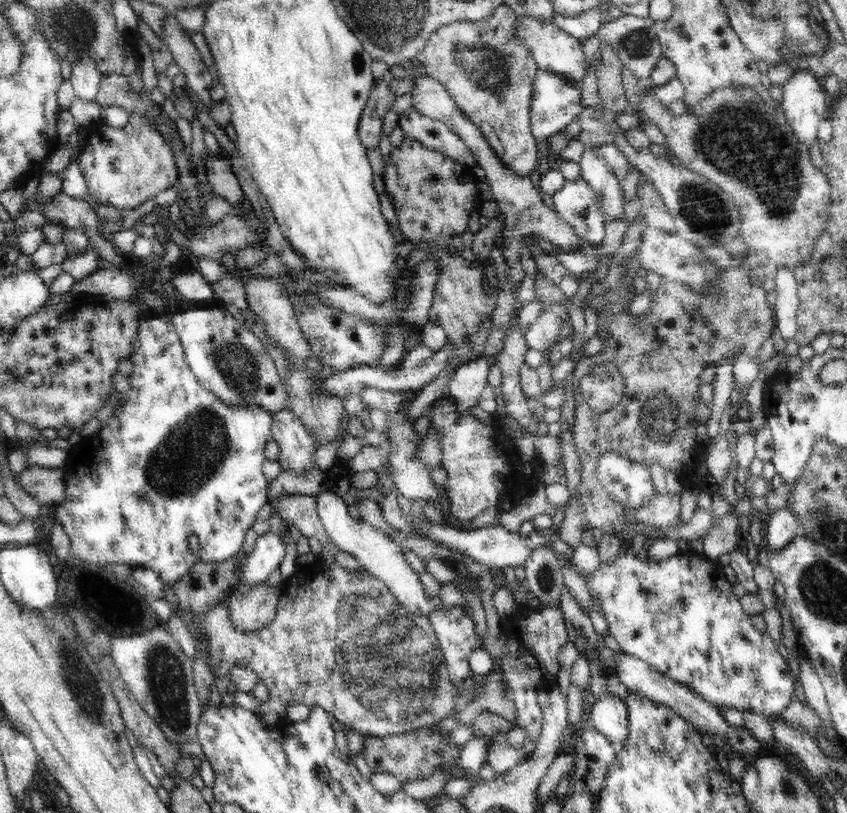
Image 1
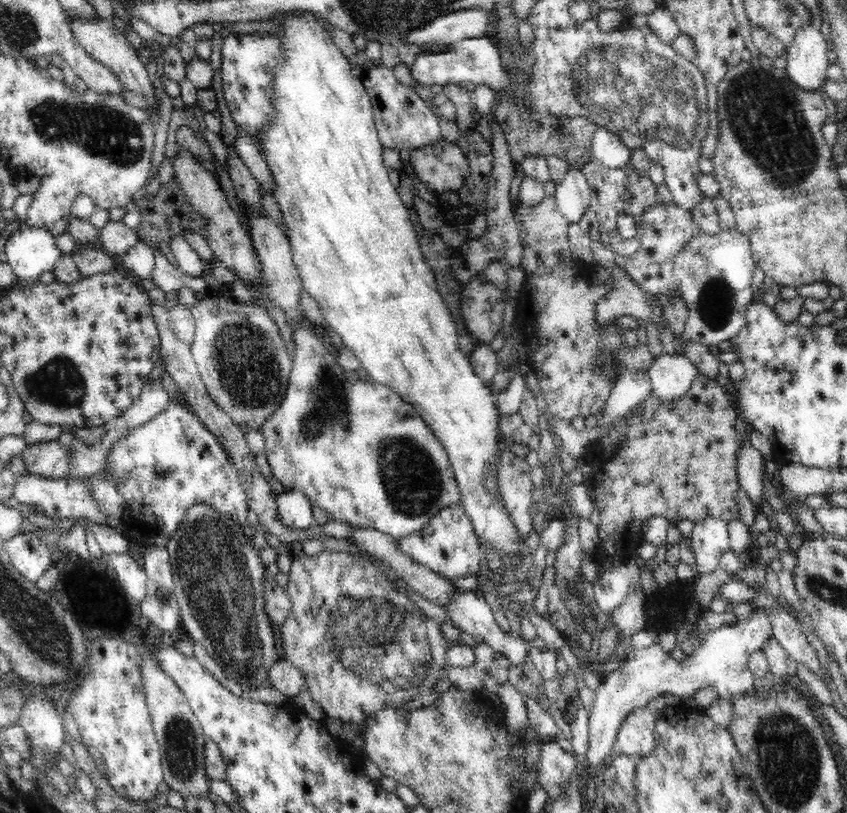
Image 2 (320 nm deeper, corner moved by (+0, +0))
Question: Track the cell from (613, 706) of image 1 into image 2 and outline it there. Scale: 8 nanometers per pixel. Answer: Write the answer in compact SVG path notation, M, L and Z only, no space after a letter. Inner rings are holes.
M663 693L643 707L635 708L628 713L618 730L612 754L614 756L625 754L635 759L652 754L653 747L656 746L654 722L660 710L670 705L684 707L683 698L674 696L672 693Z

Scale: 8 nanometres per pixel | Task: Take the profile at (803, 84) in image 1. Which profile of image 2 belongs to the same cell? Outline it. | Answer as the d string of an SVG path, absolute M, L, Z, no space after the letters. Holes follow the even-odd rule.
M812 19L799 28L794 35L794 45L788 48L784 73L802 91L816 92L827 76L830 42Z

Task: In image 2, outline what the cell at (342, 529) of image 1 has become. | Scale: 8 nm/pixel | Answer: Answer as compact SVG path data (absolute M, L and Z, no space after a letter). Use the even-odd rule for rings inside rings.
M479 590L477 592L458 592L450 604L444 604L441 606L445 609L451 620L453 626L461 628L464 632L470 634L476 638L477 642L483 642L492 647L492 650L496 653L503 654L509 658L512 665L520 667L523 662L529 660L530 654L528 653L528 643L521 637L514 636L506 630L502 630L498 625L498 622L494 619L494 614L488 605L488 602L484 599L484 595Z

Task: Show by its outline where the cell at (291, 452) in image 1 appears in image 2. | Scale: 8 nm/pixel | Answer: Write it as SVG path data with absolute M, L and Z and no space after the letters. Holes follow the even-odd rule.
M242 204L242 207L246 210L246 216L249 217L249 232L262 265L261 274L263 275L259 281L258 279L250 282L236 280L229 283L228 286L231 288L232 297L244 303L256 303L258 298L267 299L268 302L283 310L287 315L290 326L294 326L294 337L291 338L291 342L295 345L295 349L293 350L292 368L286 396L280 404L280 407L272 414L271 418L268 418L264 422L261 429L266 443L264 456L266 456L270 464L273 476L276 477L278 482L283 484L286 490L300 491L304 496L307 496L312 504L320 507L320 510L324 512L328 519L332 519L332 521L343 521L351 525L352 528L378 530L380 533L389 535L396 540L402 540L402 538L406 538L410 534L416 534L432 518L438 516L437 514L442 512L444 508L448 508L450 505L463 506L462 498L460 498L459 485L455 479L454 470L451 468L448 454L446 453L446 449L442 447L441 442L436 439L436 435L432 433L432 430L426 425L422 417L420 417L420 414L416 412L414 406L408 402L404 402L395 391L391 390L391 387L374 383L371 380L357 379L356 381L350 382L349 379L346 379L344 375L345 370L338 364L337 359L334 358L334 354L330 353L330 350L326 348L326 344L313 332L312 323L304 315L304 311L300 305L300 292L303 290L302 282L300 282L300 275L296 270L296 265L292 264L292 249L288 245L288 238L284 236L284 231L280 230L274 220L266 214L260 214L259 210L251 210L251 206L245 206L245 204Z

